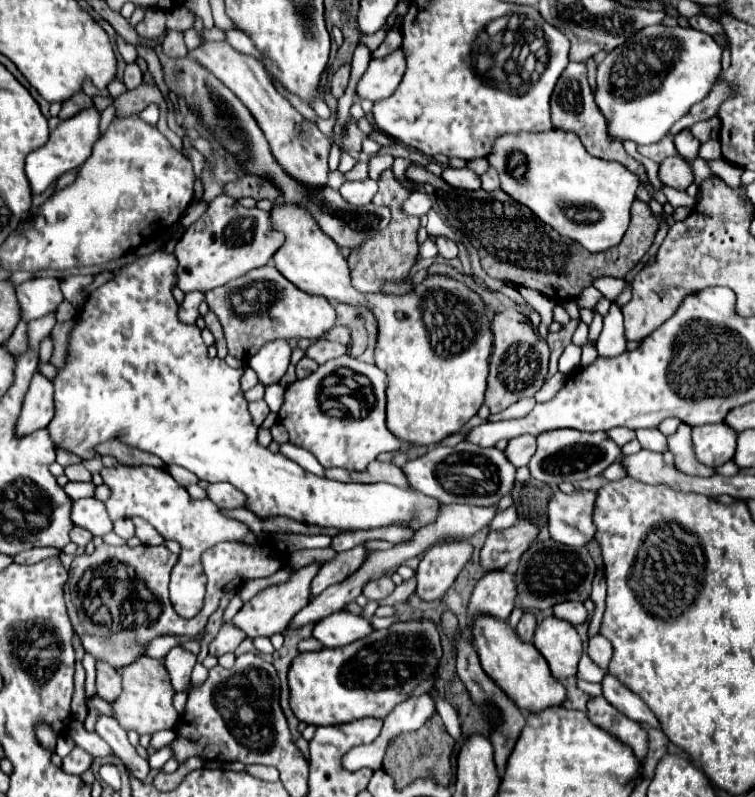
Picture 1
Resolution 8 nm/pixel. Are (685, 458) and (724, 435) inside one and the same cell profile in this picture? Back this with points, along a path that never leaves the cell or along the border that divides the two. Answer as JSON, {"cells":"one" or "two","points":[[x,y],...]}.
{"cells":"two","points":[[692,428],[692,444],[697,459],[703,465],[709,466],[710,468],[714,468]]}

